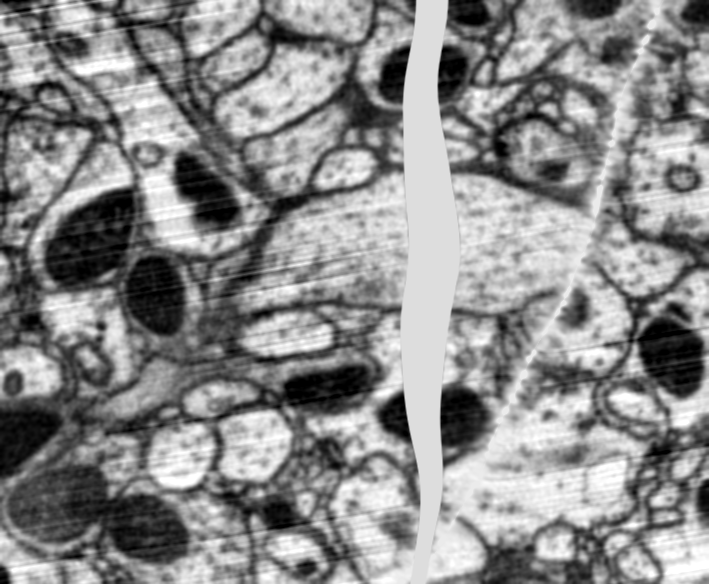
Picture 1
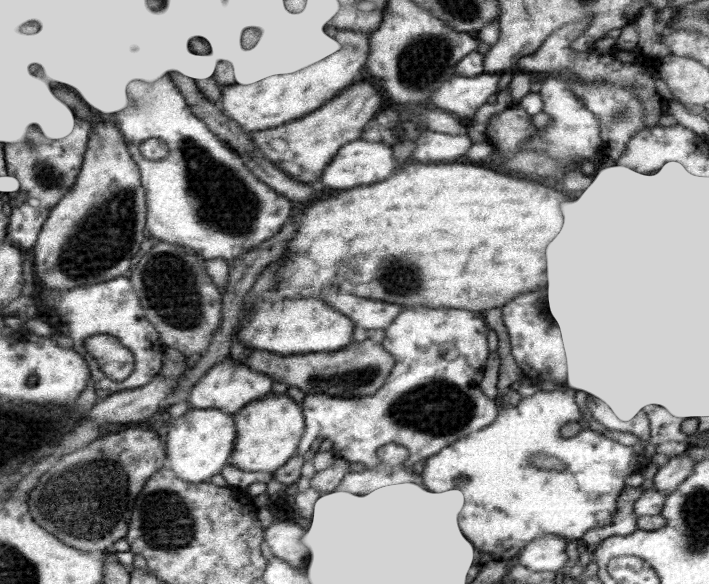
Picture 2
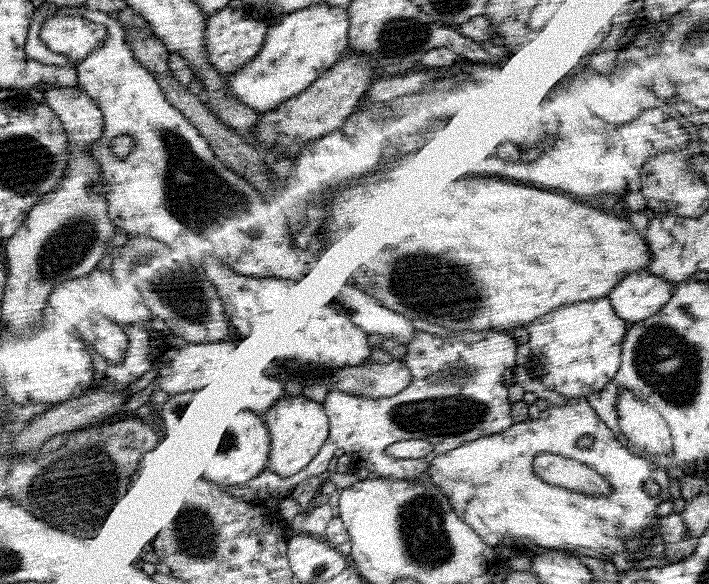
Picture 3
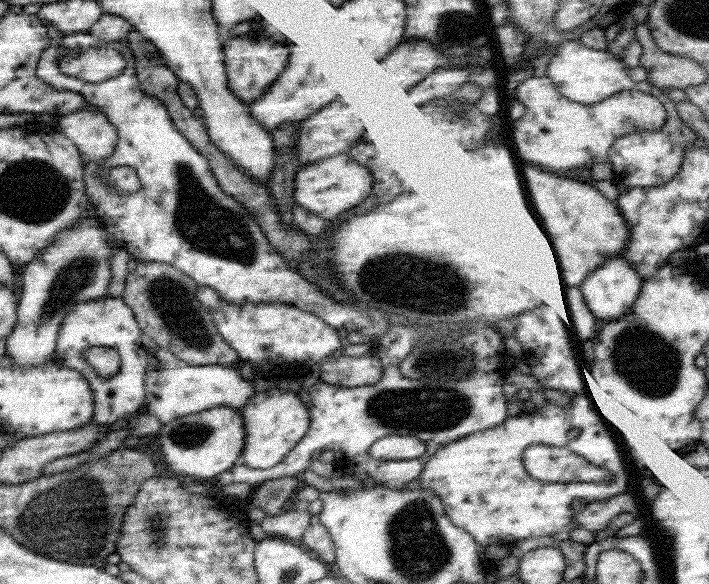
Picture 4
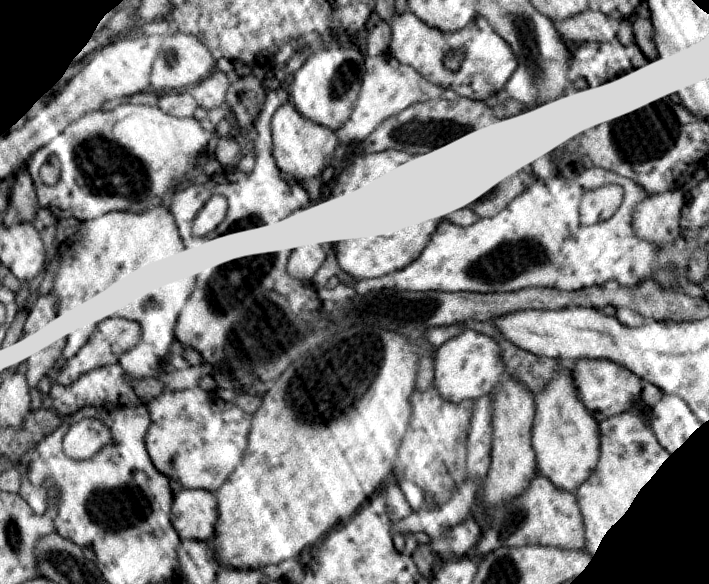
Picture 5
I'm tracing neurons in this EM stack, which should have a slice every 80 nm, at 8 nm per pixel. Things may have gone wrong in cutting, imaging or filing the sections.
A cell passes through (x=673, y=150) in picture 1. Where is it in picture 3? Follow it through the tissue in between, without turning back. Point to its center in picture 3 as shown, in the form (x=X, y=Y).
(x=684, y=248)

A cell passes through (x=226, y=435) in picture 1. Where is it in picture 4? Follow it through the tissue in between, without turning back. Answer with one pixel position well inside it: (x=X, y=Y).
(x=276, y=422)

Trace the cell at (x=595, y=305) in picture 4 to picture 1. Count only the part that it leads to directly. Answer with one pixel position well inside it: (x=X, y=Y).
(x=641, y=269)

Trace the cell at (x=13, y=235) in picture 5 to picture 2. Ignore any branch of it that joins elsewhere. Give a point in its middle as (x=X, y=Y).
(x=545, y=554)

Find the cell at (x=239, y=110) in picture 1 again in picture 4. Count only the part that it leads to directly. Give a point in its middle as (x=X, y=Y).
(x=363, y=33)

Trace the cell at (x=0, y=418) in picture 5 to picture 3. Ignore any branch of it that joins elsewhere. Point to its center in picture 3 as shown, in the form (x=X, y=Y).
(x=698, y=515)

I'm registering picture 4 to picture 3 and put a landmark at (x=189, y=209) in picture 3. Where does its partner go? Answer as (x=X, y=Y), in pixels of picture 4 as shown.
(x=195, y=232)

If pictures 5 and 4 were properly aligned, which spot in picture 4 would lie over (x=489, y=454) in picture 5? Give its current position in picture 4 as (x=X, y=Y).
(x=423, y=80)

